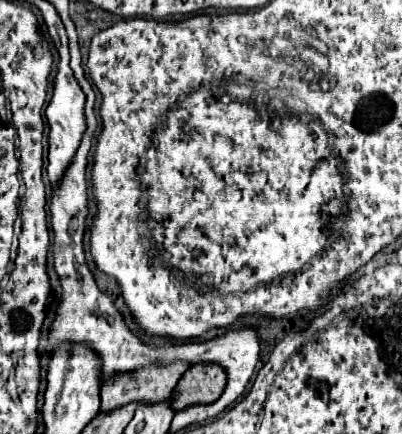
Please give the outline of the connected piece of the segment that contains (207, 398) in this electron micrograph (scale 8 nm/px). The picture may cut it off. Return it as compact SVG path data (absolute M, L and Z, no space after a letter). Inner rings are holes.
M215 362L193 364L177 382L171 404L173 410L181 410L191 404L209 404L215 402L227 384L225 370Z

